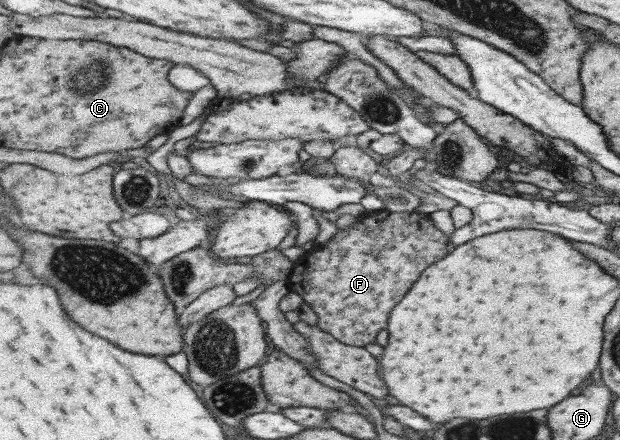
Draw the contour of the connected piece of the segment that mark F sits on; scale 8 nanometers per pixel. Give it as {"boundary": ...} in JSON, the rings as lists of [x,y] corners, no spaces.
{"boundary":[[[387,208],[367,211],[357,217],[347,230],[337,231],[331,242],[305,252],[296,262],[287,282],[290,292],[296,292],[317,313],[317,324],[321,329],[350,346],[365,347],[377,339],[381,329],[387,327],[393,307],[403,301],[421,273],[433,263],[443,260],[451,250],[449,235],[437,228],[429,214],[415,211],[392,212]]]}

